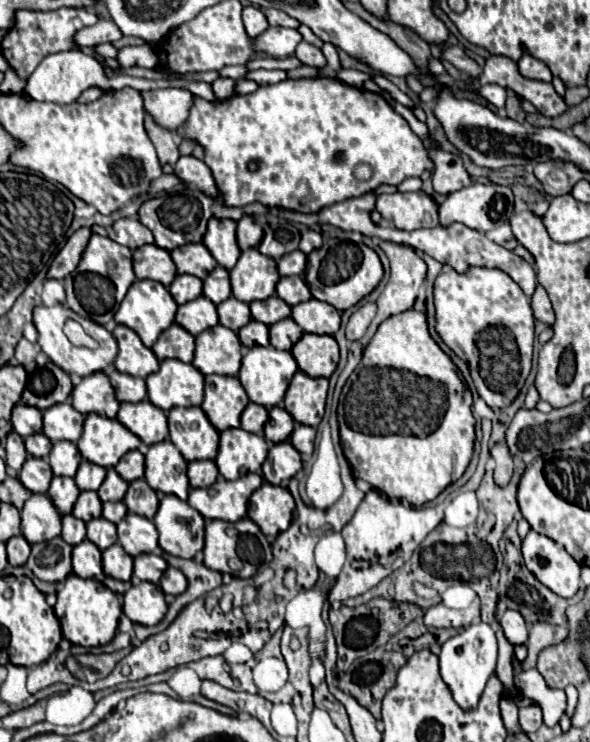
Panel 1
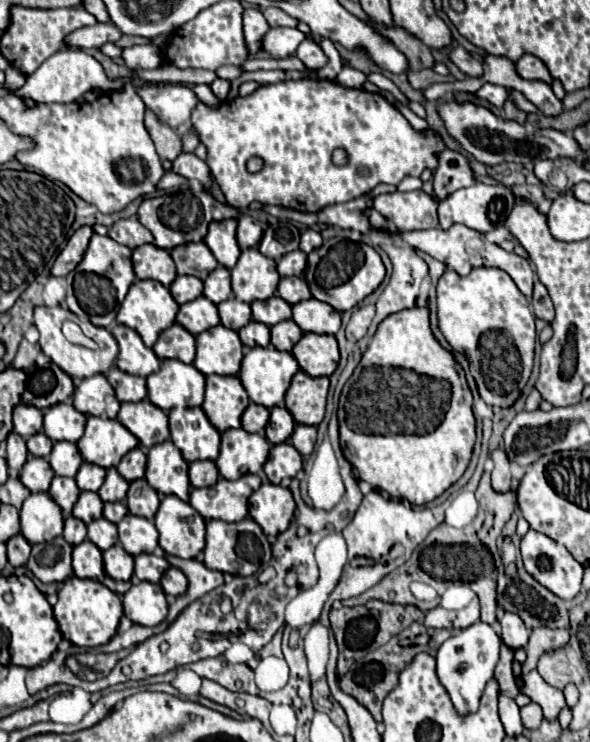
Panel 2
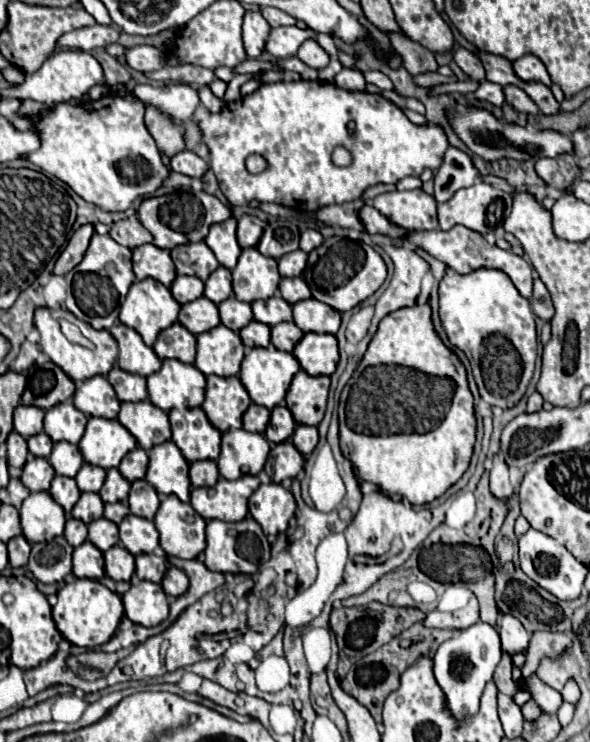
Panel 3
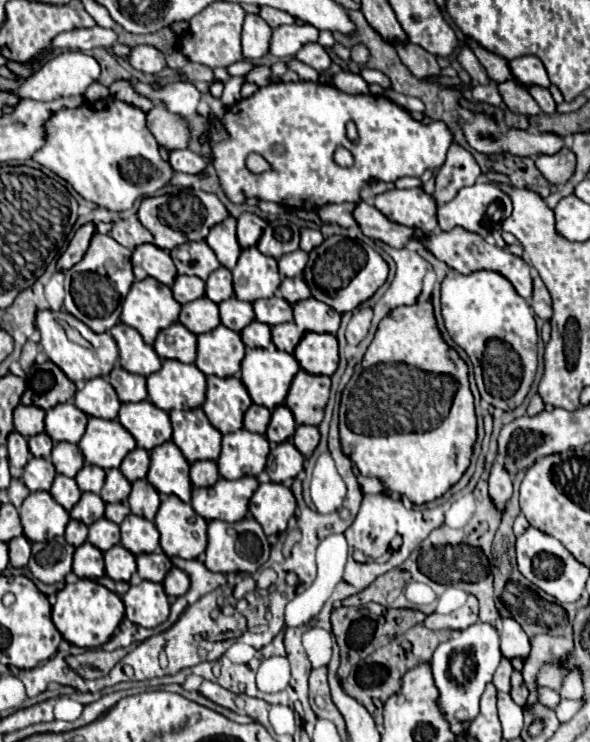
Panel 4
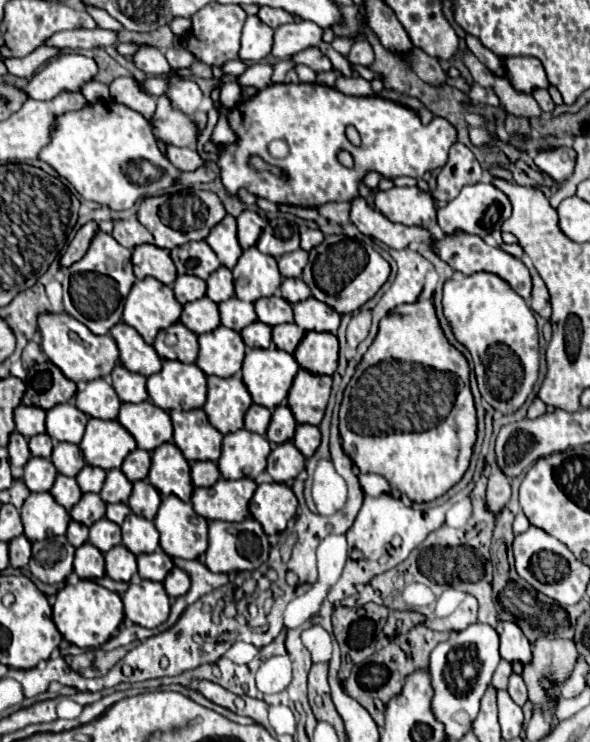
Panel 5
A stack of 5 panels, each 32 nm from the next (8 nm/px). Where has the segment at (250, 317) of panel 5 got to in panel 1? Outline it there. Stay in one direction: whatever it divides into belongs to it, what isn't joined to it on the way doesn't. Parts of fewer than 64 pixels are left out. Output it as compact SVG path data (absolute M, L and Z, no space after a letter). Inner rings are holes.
M230 296L228 300L224 300L218 306L218 316L220 316L220 324L226 328L232 328L234 332L238 332L244 324L248 324L252 320L250 306L236 300L234 296Z

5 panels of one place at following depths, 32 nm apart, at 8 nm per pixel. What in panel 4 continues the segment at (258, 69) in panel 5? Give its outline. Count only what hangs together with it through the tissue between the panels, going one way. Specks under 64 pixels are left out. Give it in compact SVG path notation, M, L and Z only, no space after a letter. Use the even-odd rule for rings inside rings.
M254 66L244 78L246 78L246 82L250 82L250 84L256 84L258 88L262 88L262 86L266 86L268 82L270 82L270 74L272 74L272 70L270 70L270 66Z

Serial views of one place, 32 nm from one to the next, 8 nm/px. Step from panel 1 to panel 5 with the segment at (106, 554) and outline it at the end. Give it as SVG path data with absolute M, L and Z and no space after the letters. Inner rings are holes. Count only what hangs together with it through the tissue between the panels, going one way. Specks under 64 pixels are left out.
M122 544L114 546L112 550L108 550L104 554L104 558L106 558L106 574L112 580L130 582L130 578L138 572L136 556L132 552L128 552L128 548L124 548Z

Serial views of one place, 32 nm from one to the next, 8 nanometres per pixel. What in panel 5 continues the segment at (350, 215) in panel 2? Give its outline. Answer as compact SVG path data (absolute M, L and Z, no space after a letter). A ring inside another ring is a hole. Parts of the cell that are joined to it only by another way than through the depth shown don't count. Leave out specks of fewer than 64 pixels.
M328 202L328 204L322 204L318 208L318 212L326 218L326 220L332 220L332 222L338 222L338 224L346 224L348 222L348 212L350 212L350 204L348 202Z

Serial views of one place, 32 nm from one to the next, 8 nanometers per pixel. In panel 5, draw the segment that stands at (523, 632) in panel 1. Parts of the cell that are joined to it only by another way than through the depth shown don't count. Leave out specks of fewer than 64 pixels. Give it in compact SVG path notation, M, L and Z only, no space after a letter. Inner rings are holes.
M504 622L504 632L500 636L500 656L510 664L532 664L532 646L516 622Z

